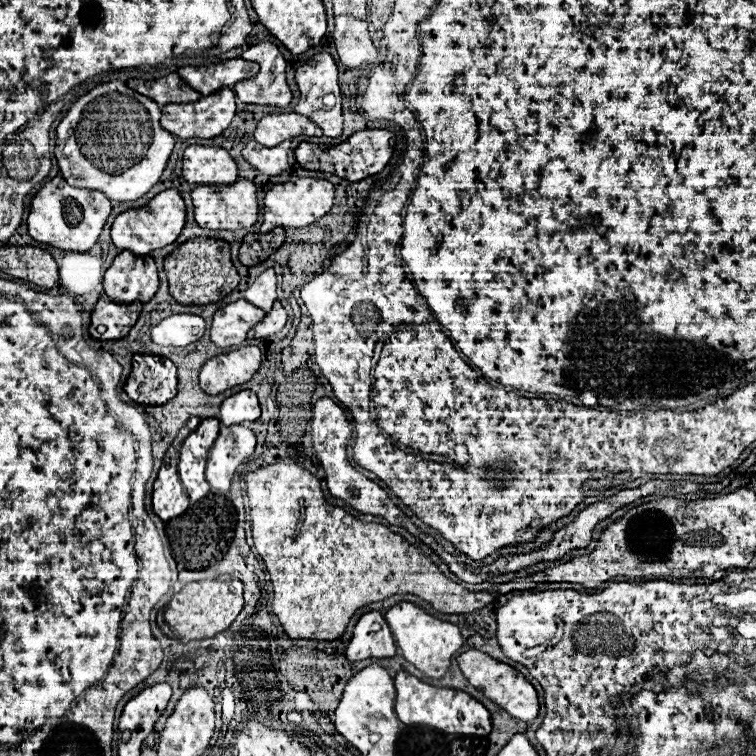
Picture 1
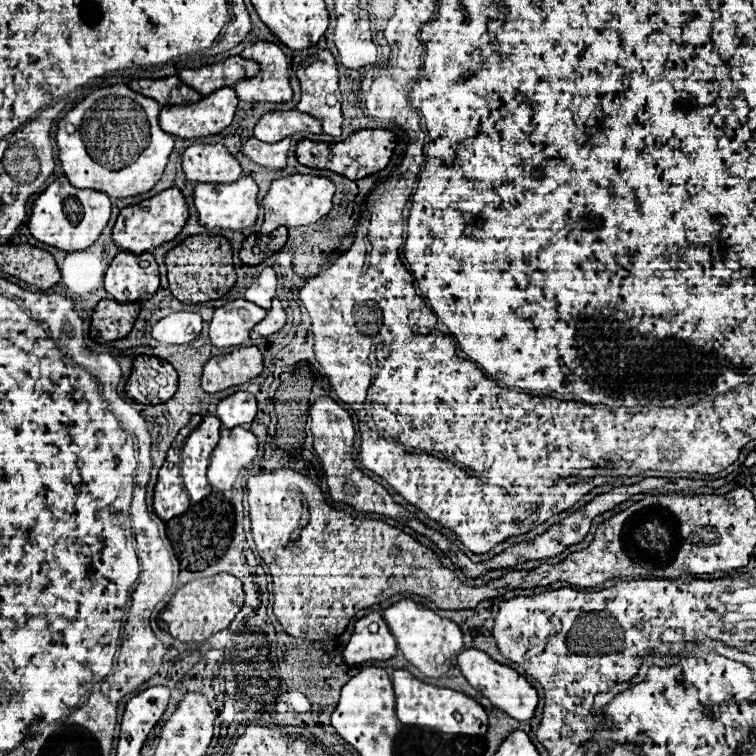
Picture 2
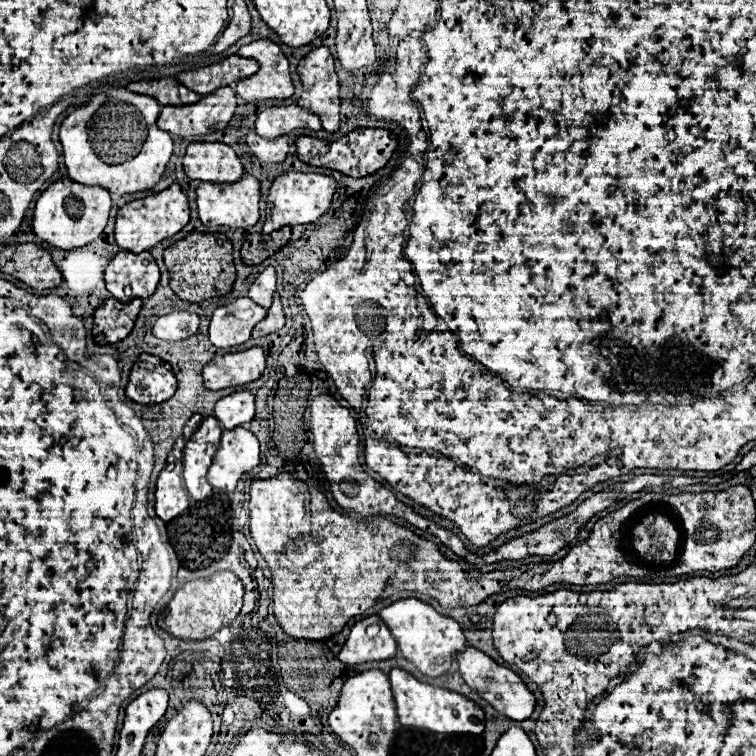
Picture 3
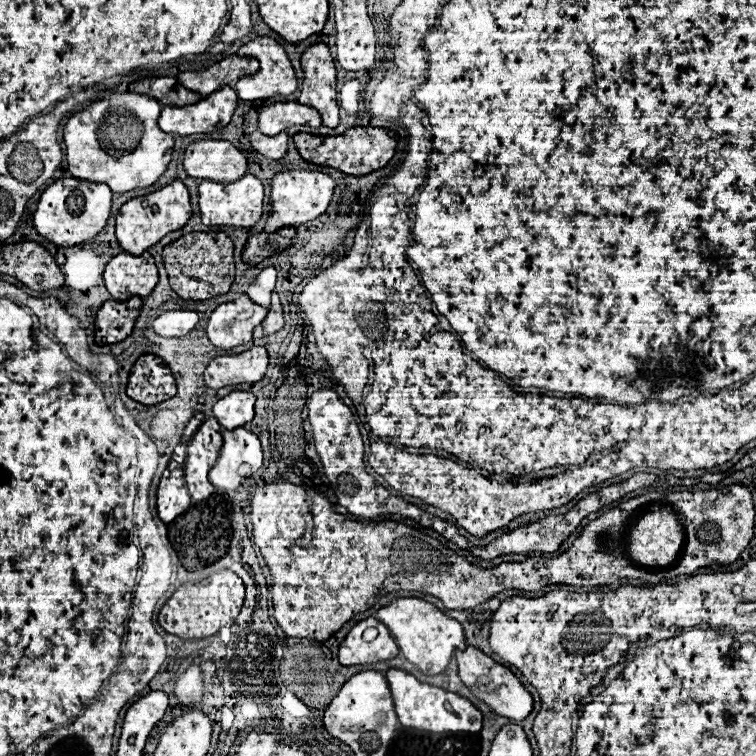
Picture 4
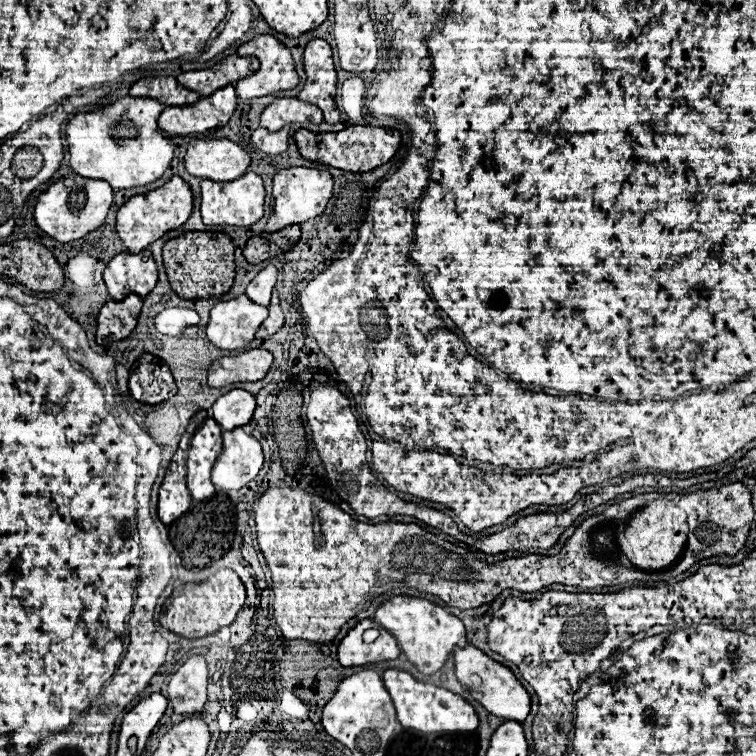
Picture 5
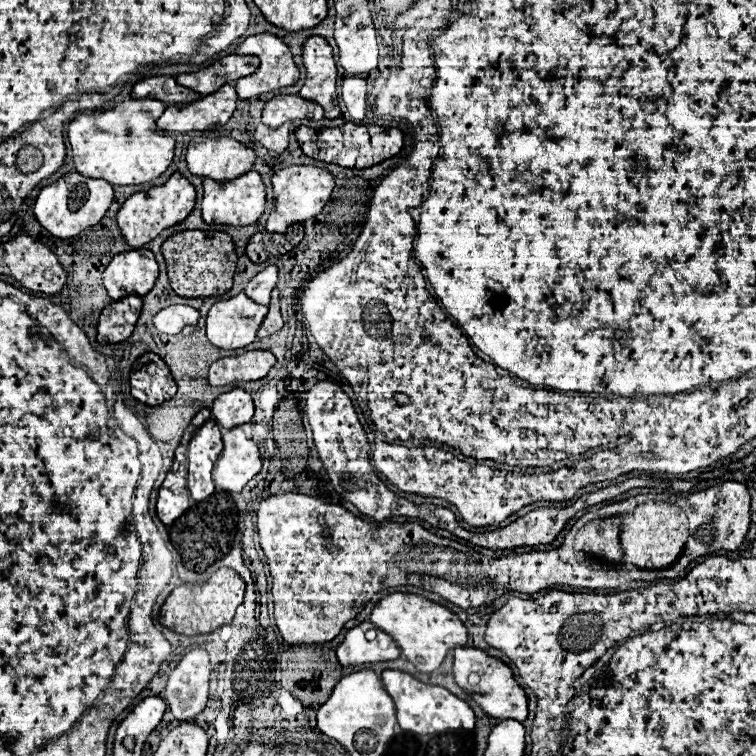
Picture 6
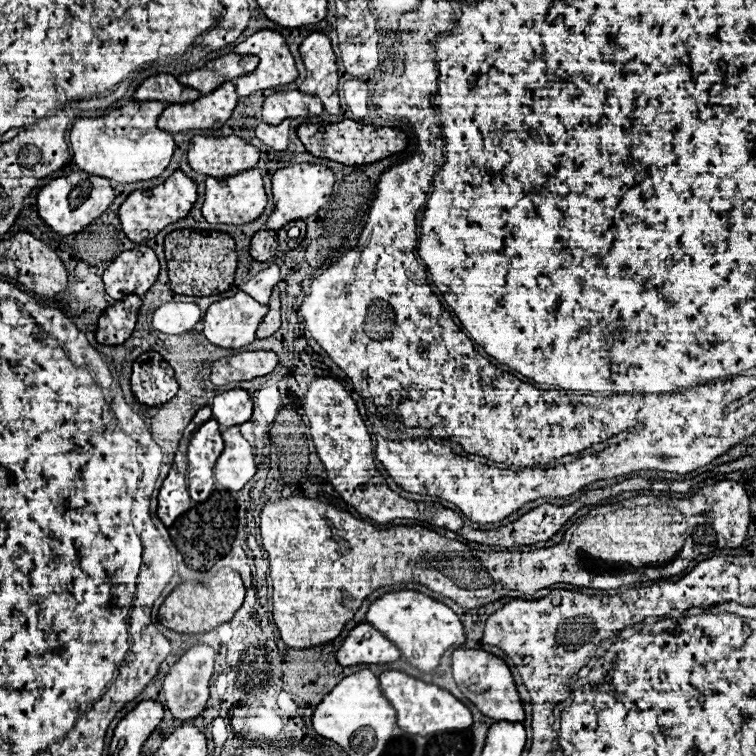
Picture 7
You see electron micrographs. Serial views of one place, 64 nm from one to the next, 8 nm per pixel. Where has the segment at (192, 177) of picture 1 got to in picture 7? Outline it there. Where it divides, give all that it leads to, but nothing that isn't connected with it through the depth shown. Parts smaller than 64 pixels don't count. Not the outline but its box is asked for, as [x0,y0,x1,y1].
[188,136,260,178]

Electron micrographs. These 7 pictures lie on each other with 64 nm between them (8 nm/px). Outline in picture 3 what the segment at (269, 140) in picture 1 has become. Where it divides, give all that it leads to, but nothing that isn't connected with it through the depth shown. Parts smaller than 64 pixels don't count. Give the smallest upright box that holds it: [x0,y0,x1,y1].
[256,104,322,140]

